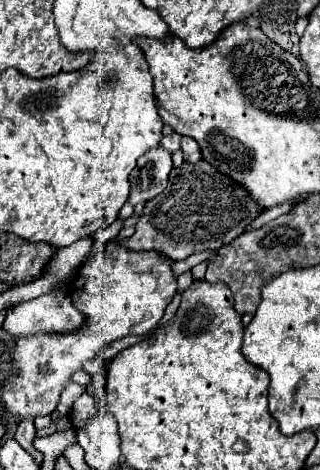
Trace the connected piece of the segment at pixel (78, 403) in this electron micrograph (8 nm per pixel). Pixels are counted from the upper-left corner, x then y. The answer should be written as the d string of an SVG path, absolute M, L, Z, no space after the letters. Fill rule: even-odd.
M85 392L73 404L73 410L71 410L71 424L73 424L73 428L77 428L79 424L85 424L91 416L95 416L95 412L97 412L97 408L93 404L93 398L91 398L91 394Z

